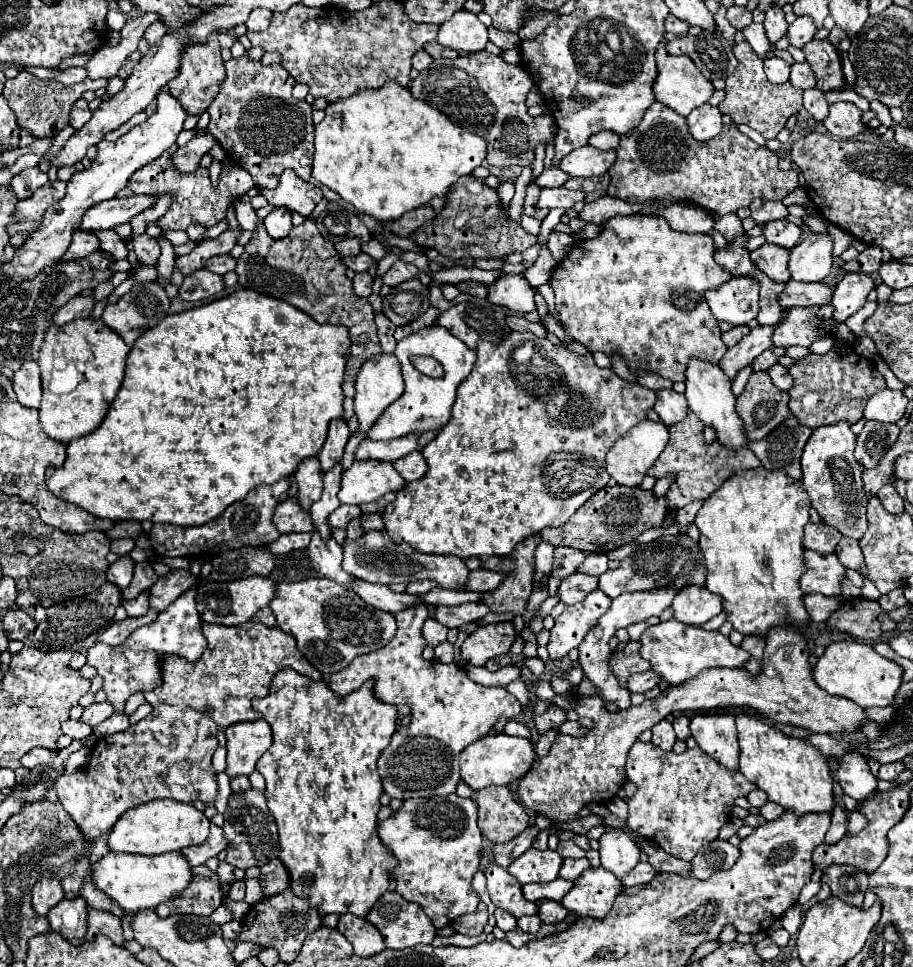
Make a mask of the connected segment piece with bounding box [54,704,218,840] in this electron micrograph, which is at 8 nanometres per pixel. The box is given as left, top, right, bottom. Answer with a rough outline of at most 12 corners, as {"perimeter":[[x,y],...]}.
{"perimeter":[[156,706],[58,776],[90,840],[156,798],[214,804],[216,722]]}

